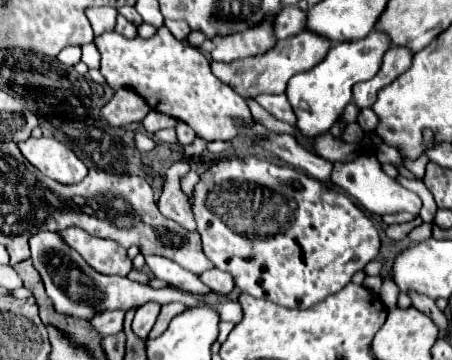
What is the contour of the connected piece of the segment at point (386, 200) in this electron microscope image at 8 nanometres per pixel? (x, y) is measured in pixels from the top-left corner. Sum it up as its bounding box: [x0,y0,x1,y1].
[330,152,420,216]

